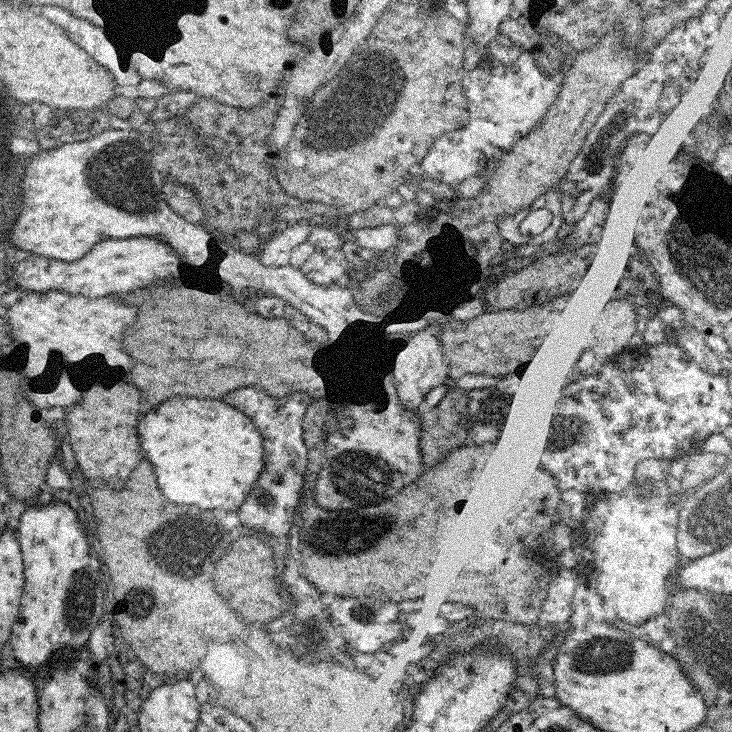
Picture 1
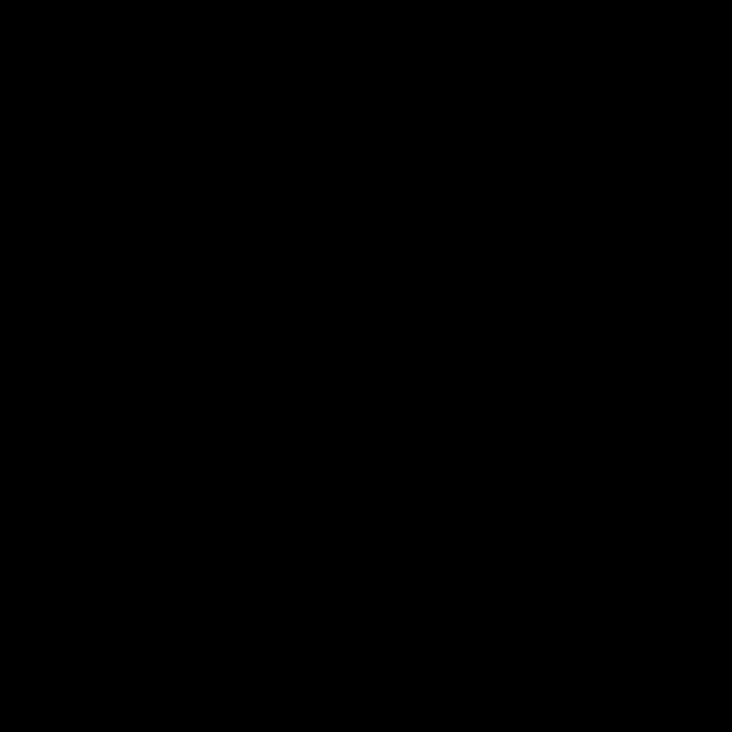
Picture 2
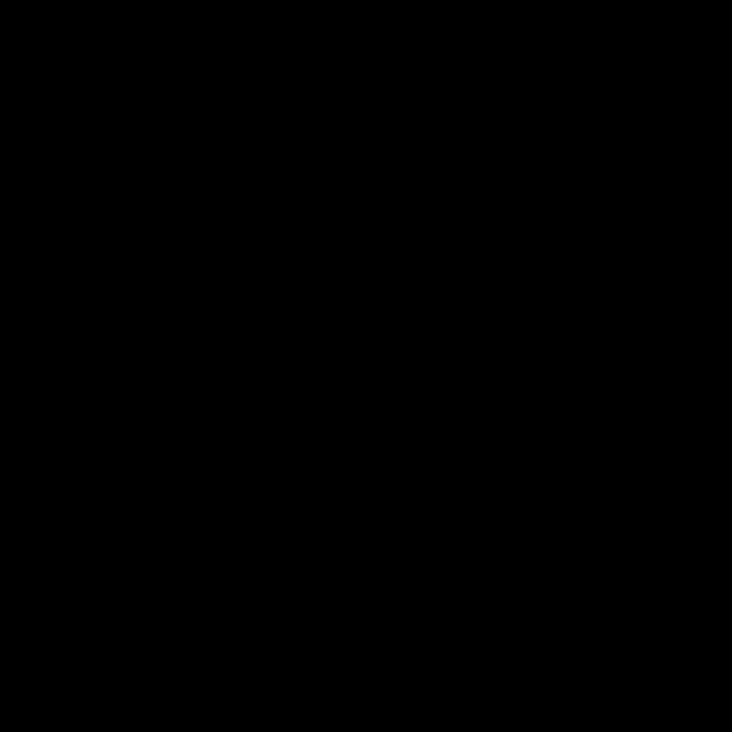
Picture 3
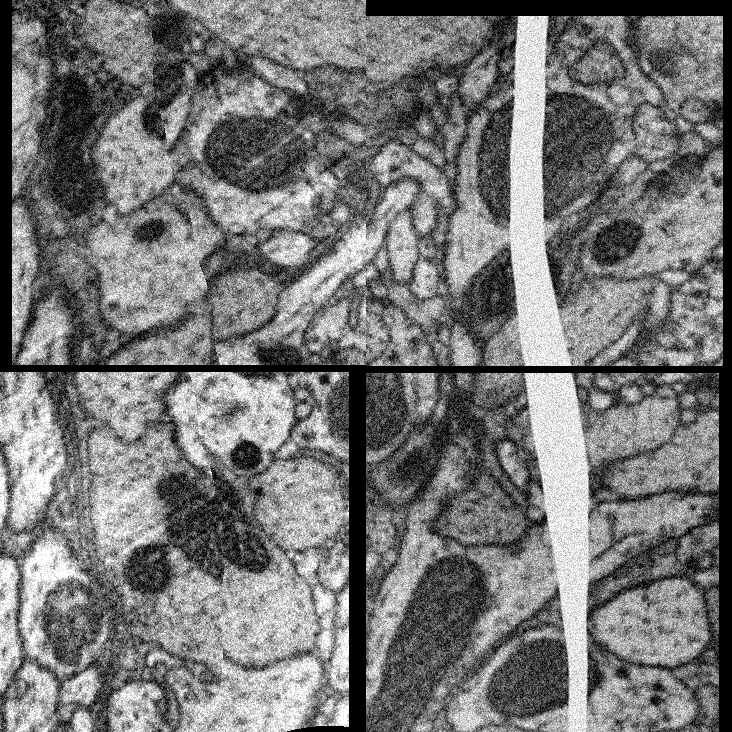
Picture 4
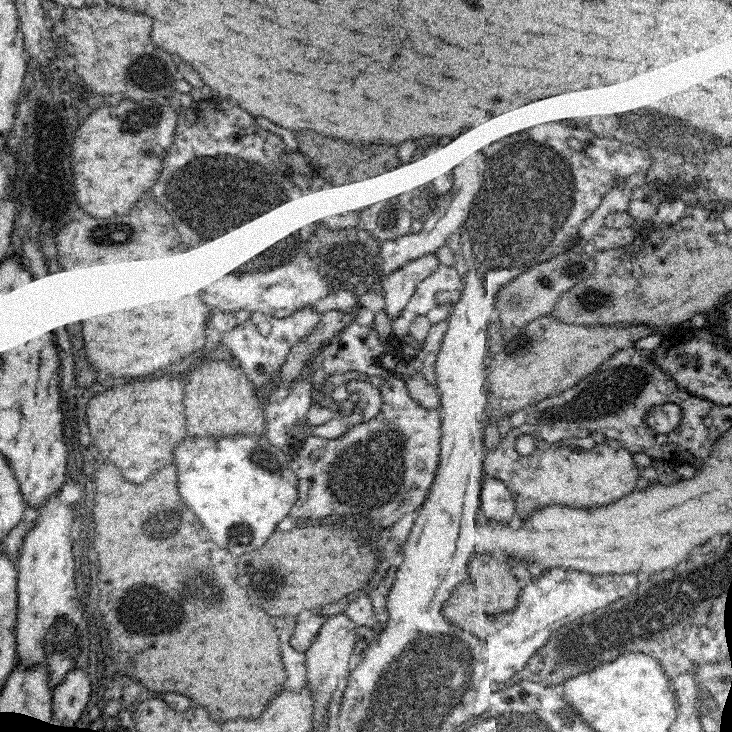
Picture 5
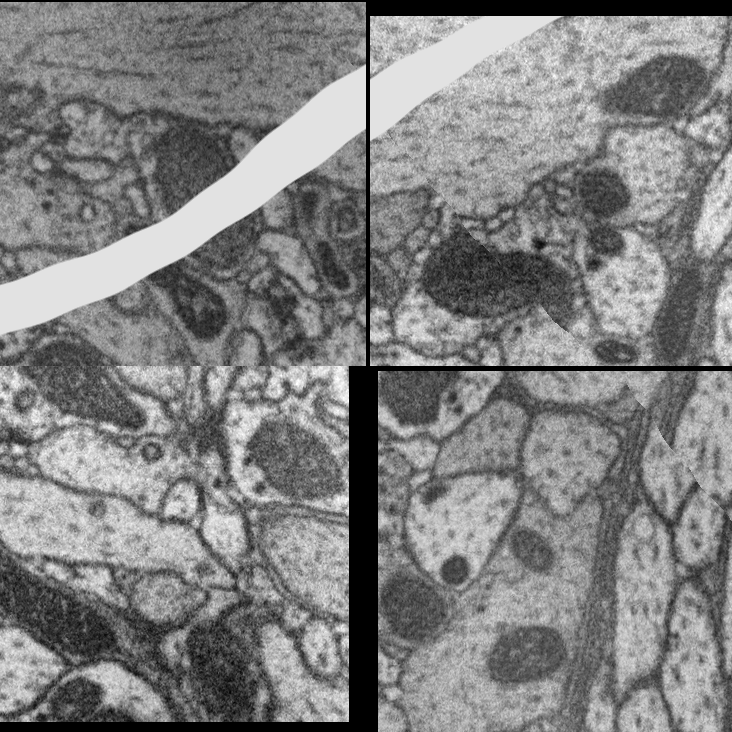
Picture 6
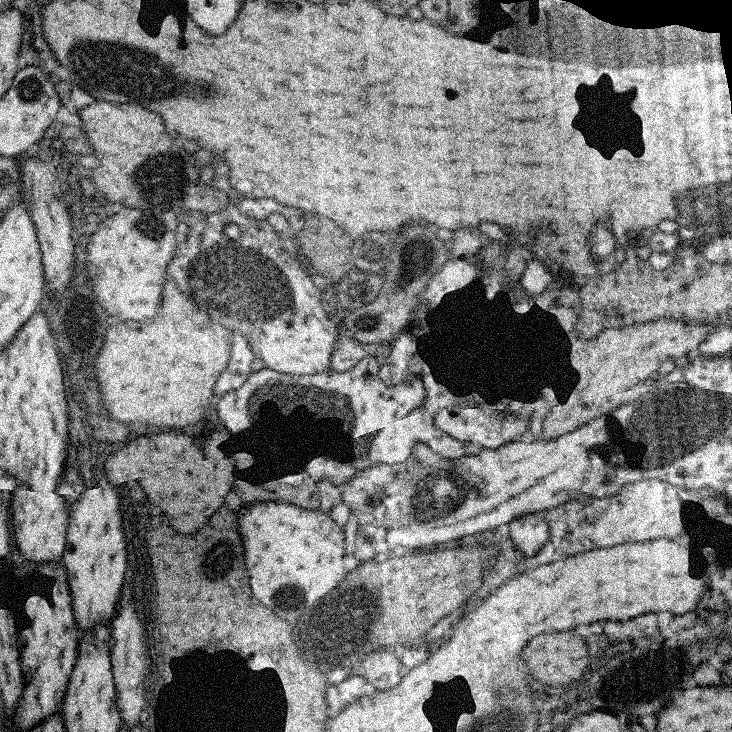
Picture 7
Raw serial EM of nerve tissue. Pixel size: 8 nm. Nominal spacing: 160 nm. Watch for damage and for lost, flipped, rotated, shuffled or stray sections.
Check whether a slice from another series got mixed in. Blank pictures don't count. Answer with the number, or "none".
none

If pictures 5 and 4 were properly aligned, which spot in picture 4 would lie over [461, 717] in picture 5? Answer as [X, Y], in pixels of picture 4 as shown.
[489, 631]

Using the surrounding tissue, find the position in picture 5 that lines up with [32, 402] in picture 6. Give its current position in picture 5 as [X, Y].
[654, 421]

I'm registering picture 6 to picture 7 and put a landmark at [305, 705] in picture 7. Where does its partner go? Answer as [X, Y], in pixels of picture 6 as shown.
[430, 681]

